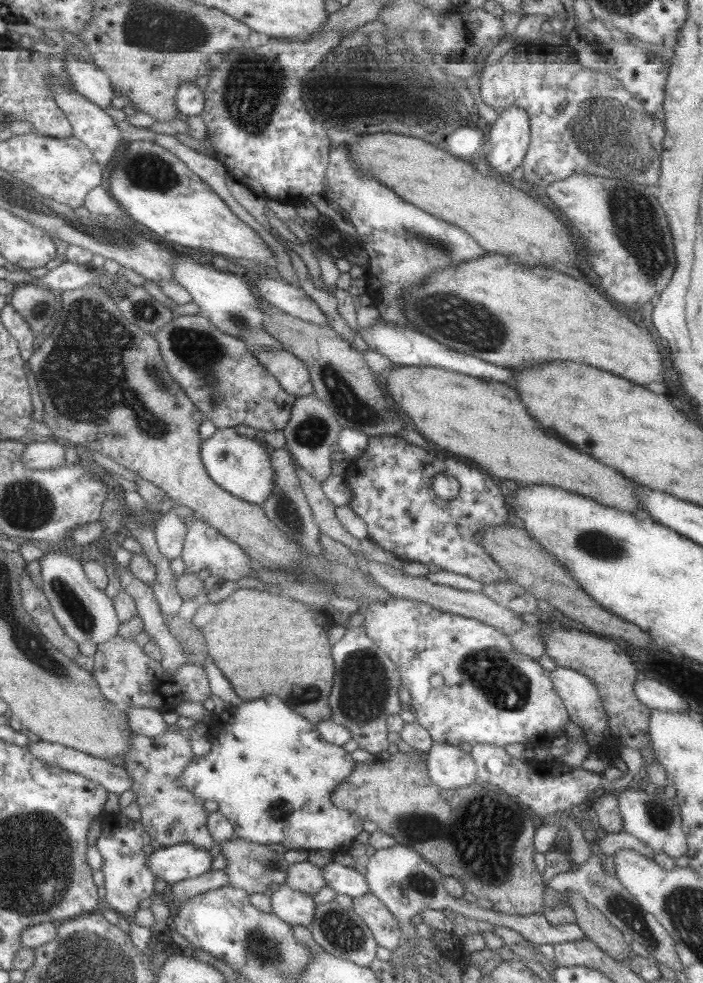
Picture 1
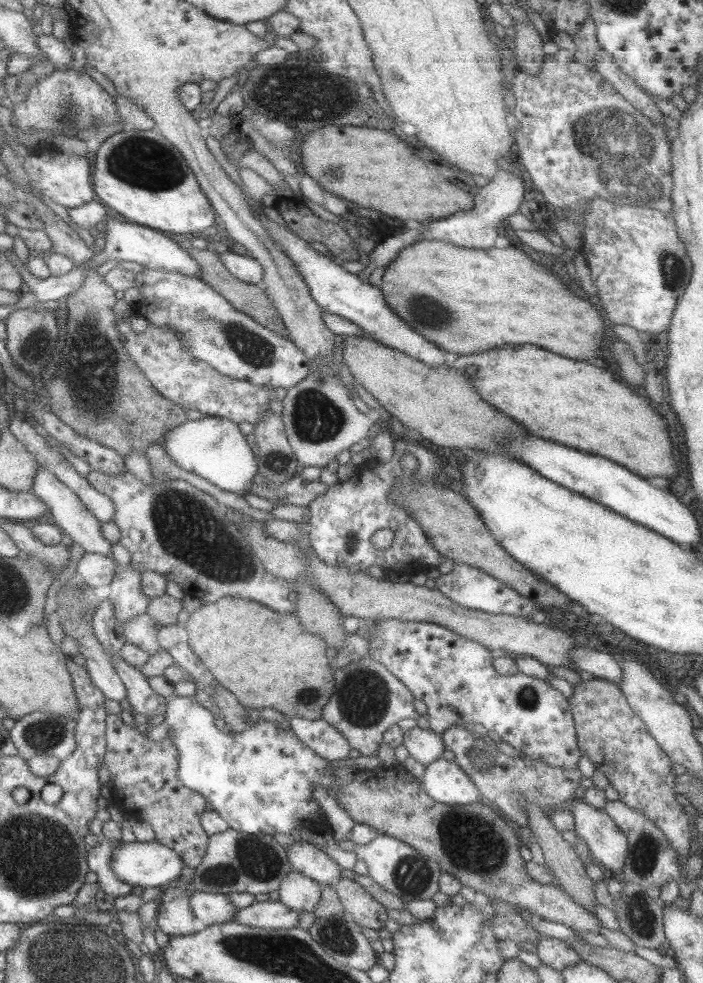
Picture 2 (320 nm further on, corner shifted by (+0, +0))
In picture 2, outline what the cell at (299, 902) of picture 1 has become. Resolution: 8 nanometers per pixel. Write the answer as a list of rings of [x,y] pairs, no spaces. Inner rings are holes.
[[[254,900],[248,906],[238,908],[232,921],[252,928],[280,930],[298,927],[297,915],[297,911],[287,908],[279,900]]]

